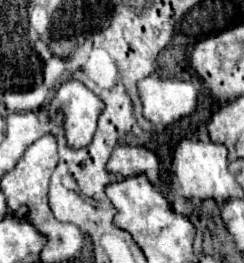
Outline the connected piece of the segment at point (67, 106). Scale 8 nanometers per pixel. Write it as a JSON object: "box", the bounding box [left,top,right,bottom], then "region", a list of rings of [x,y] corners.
{"box":[50,80,104,148],"region":[[[68,80],[58,88],[50,104],[50,114],[56,116],[62,112],[68,146],[84,148],[92,142],[102,108],[104,102],[92,90],[88,90],[82,82]]]}

